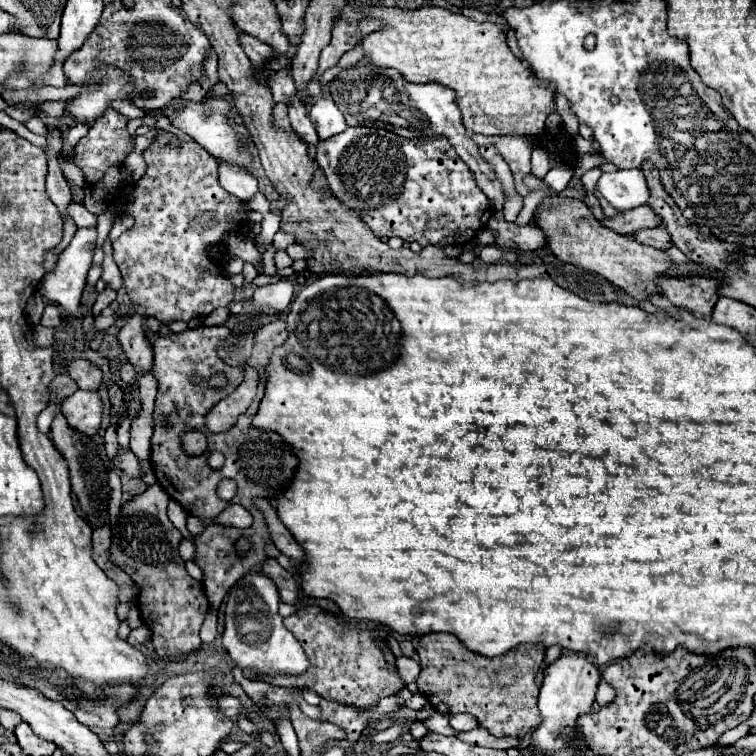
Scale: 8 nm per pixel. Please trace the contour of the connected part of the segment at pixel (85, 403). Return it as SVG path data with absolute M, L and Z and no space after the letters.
M78 390L76 394L60 400L60 410L68 420L70 428L84 436L94 436L102 420L102 400L98 392Z

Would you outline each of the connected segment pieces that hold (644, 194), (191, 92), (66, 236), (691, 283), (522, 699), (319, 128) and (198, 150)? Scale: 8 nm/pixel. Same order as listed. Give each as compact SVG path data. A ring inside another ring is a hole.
M618 170L612 174L602 174L596 188L620 212L648 204L650 198L642 170Z
M196 80L196 84L190 84L188 90L184 90L184 96L180 96L180 100L202 100L206 96L206 86L200 84L200 80Z
M67 217L64 220L63 238L62 238L62 241L60 242L60 244L58 246L56 246L56 248L55 248L55 253L57 255L61 254L63 252L63 250L69 245L69 243L71 242L77 229L78 228L77 228L76 224L70 217Z
M674 276L674 278L660 280L658 286L674 306L688 308L690 312L702 316L710 316L716 300L720 298L720 294L716 292L716 280L708 280L700 276L692 280Z
M426 634L418 642L418 658L420 658L420 676L416 680L418 690L430 700L430 704L442 712L442 714L456 714L456 712L468 712L472 714L482 728L486 728L492 736L512 736L512 738L524 738L536 724L540 724L540 712L536 708L538 700L538 684L536 674L544 662L544 644L520 644L512 648L510 652L486 658L474 652L468 652L462 642L454 634Z
M328 96L316 98L312 102L312 106L310 106L308 116L310 116L312 124L316 126L316 132L318 132L320 140L336 136L336 134L340 134L340 132L344 132L348 128L342 112L336 108L334 100L328 98Z
M158 130L152 146L144 152L148 170L144 178L132 188L132 196L124 202L124 212L134 216L134 226L126 230L118 240L114 240L114 262L120 268L128 296L136 306L136 314L130 316L124 328L118 332L118 342L128 362L136 372L146 374L152 368L152 346L144 334L144 322L154 316L158 322L168 324L174 320L188 322L192 318L206 318L220 306L228 306L234 298L234 286L222 276L222 266L216 266L210 258L214 248L222 248L222 236L230 230L240 230L246 222L244 202L228 194L218 184L218 162L196 142L180 142L166 130ZM168 142L178 142L180 146L168 146Z

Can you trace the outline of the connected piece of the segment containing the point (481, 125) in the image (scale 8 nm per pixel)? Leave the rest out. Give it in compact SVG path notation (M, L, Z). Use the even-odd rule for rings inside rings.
M346 6L346 12L340 16L348 22L358 22L362 18L380 18L382 30L370 34L362 46L366 48L366 58L378 68L396 68L408 82L438 82L456 92L456 102L464 116L464 126L470 132L480 132L486 136L506 136L506 134L540 134L544 130L546 118L556 112L556 88L538 80L530 68L522 66L522 62L512 54L506 44L506 34L500 24L494 22L474 22L458 12L446 8L418 8L418 10L402 10L402 8L372 8L368 14L358 12Z

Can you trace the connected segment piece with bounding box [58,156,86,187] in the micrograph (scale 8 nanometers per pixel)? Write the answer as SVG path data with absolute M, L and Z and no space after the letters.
M58 156L58 162L67 180L71 180L79 187L86 186L84 174L78 166L72 161L64 160L61 156Z

